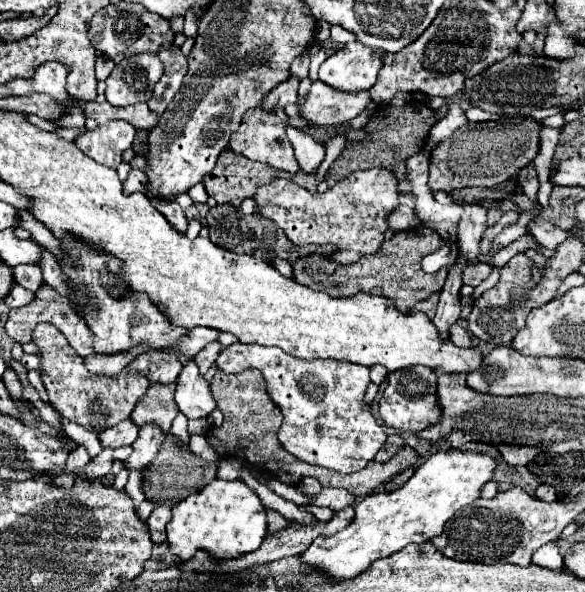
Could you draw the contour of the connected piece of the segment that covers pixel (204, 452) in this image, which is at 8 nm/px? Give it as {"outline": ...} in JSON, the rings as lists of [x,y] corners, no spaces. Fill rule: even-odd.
{"outline":[[[190,434],[190,437],[192,439],[197,440],[190,440],[189,446],[191,451],[195,455],[199,455],[202,461],[206,463],[212,463],[218,460],[218,456],[214,449],[207,443],[206,438],[204,440],[203,436],[194,436],[193,434]]]}

